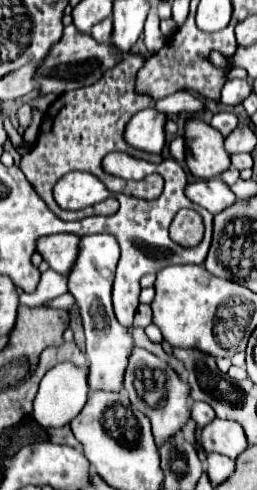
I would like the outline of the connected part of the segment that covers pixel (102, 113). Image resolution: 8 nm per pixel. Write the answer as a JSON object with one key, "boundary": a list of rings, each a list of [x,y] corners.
{"boundary":[[[127,55],[117,67],[105,71],[105,75],[89,87],[81,87],[75,91],[67,91],[57,97],[57,101],[47,109],[43,115],[41,131],[37,137],[35,147],[21,158],[19,167],[27,181],[35,187],[37,195],[47,203],[47,207],[63,221],[80,220],[80,211],[63,210],[53,199],[53,185],[69,171],[89,171],[97,175],[105,187],[113,193],[125,193],[139,199],[157,199],[163,189],[163,177],[151,175],[141,181],[125,181],[121,177],[109,175],[103,171],[103,157],[109,151],[125,151],[131,155],[139,155],[141,159],[149,159],[151,163],[161,163],[163,157],[157,153],[147,153],[131,147],[123,139],[123,131],[131,117],[141,111],[143,107],[151,105],[151,99],[141,97],[135,93],[135,77],[137,71],[143,67],[145,59],[141,55]]]}

